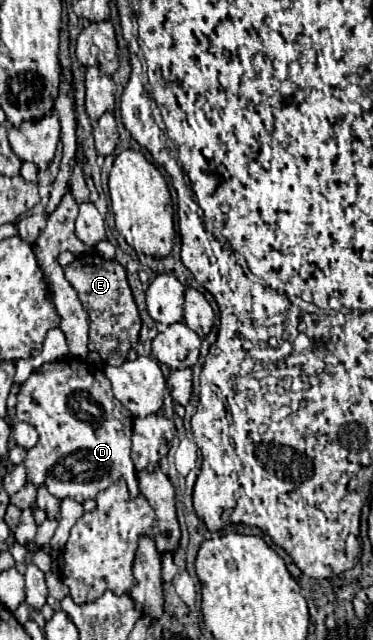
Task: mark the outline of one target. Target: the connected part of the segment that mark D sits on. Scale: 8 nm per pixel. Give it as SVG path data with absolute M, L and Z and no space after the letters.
M72 356L42 364L20 386L16 416L32 424L40 434L38 444L28 450L24 460L28 470L26 480L36 488L46 486L60 500L72 498L84 502L124 478L130 496L138 494L134 464L130 460L134 418L116 400L112 384L98 364Z

